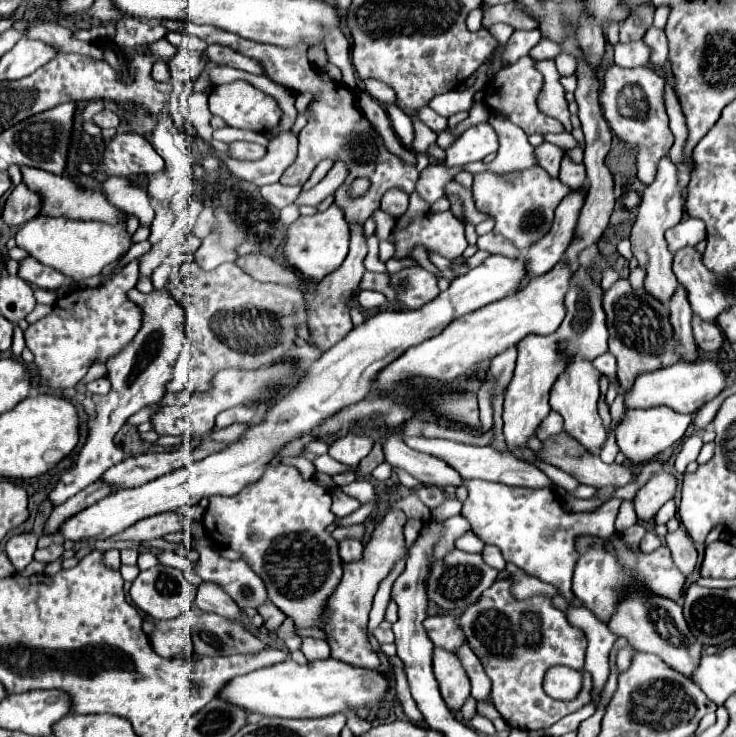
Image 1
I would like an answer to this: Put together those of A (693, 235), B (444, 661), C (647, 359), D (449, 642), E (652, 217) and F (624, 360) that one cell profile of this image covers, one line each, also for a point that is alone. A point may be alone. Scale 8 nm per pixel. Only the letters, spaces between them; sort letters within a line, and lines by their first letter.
A
B
C F
D
E

